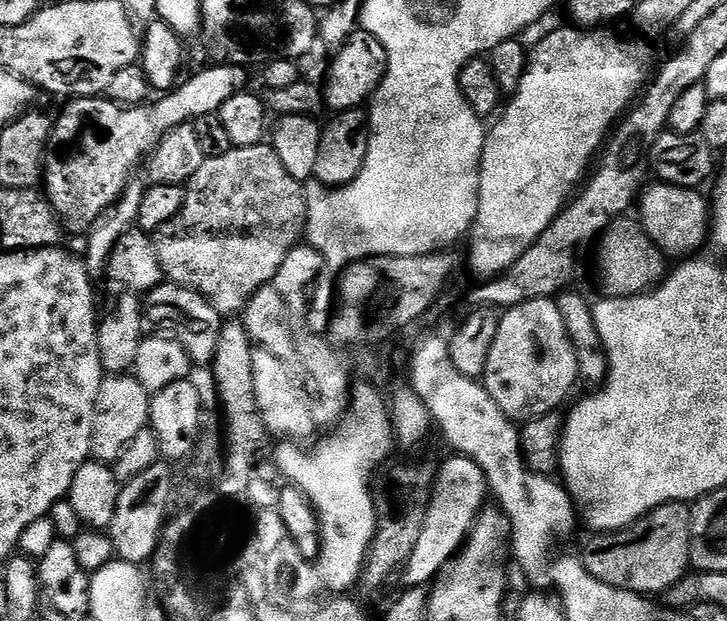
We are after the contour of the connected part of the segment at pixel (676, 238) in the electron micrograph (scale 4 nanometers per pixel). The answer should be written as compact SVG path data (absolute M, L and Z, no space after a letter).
M663 182L650 184L638 196L638 221L649 238L668 258L688 258L703 249L710 235L710 204L706 196L703 196L703 191L679 188Z

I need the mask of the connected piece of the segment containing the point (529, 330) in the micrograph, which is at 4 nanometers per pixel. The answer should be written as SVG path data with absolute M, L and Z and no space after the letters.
M555 299L527 300L501 315L482 383L509 420L527 422L557 411L578 384L578 374L574 346Z

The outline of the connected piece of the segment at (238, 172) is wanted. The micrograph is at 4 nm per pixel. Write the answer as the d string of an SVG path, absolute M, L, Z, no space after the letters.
M261 142L252 147L231 147L230 150L218 155L208 156L196 171L185 187L183 206L178 214L158 231L153 233L153 240L156 244L158 259L161 262L161 268L165 277L173 284L182 284L185 288L192 288L195 292L201 292L207 300L214 306L214 310L219 312L221 317L232 318L237 314L243 313L244 307L248 305L248 299L254 293L266 284L275 281L278 270L282 266L282 262L286 260L286 254L292 248L295 248L299 238L297 232L302 228L303 222L307 219L307 193L303 183L296 180L292 175L288 174L286 168L282 164L282 160L278 158L276 149L269 143Z

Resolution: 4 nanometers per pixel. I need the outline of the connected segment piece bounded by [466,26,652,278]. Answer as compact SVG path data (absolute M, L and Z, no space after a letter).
M567 27L554 29L530 48L520 83L511 93L508 109L507 104L503 109L504 117L502 112L495 121L497 124L493 128L491 125L484 137L478 210L466 240L468 264L480 278L507 272L508 267L556 221L556 215L569 203L594 157L605 147L614 125L629 111L649 79L652 52L646 45L636 40L619 40L608 30Z

